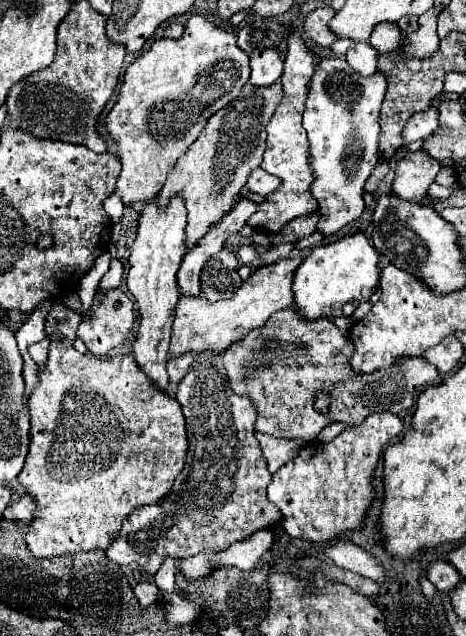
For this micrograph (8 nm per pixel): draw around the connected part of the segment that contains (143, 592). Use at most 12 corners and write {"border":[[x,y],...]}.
{"border":[[139,582],[135,592],[141,606],[159,598],[153,582]]}

